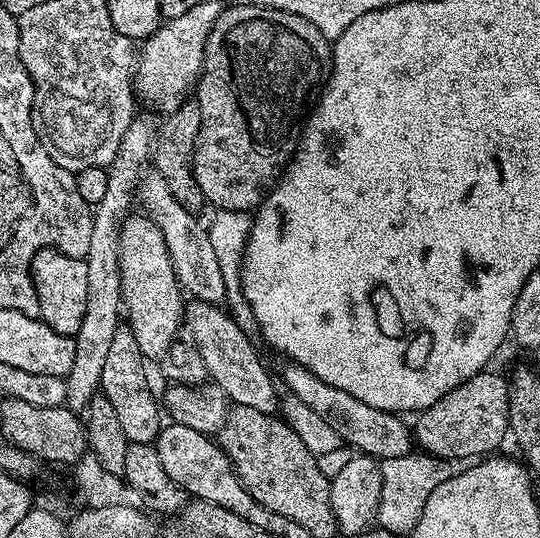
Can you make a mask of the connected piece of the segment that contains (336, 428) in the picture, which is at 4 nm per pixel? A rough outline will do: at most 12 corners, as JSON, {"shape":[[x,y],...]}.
{"shape":[[289,361],[280,382],[342,444],[380,461],[415,435],[400,414],[363,405]]}

